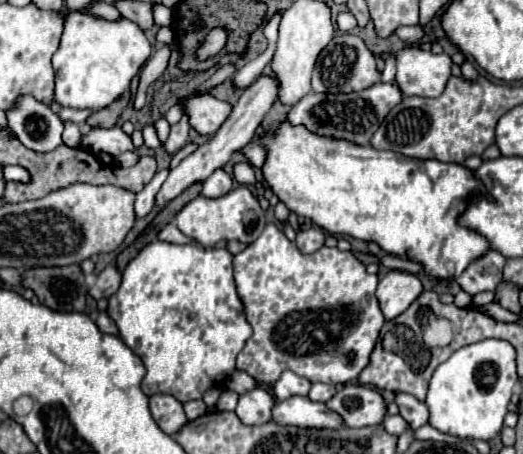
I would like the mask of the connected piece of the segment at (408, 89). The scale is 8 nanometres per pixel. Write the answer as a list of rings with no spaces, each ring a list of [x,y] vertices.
[[[405,47],[397,53],[380,53],[375,57],[395,58],[395,83],[403,95],[439,97],[451,77],[451,57],[447,53],[435,55],[419,47]]]

